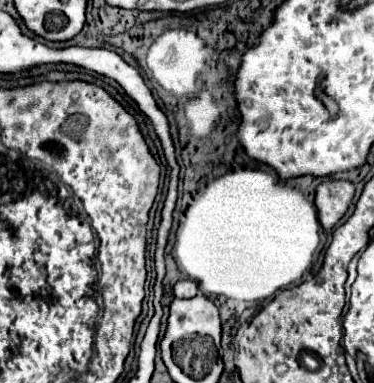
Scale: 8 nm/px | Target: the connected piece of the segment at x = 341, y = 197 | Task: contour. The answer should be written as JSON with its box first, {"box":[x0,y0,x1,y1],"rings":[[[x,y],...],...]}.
{"box":[316,181,354,231],"rings":[[[348,181],[322,183],[316,189],[316,209],[318,221],[328,231],[332,229],[348,211],[354,197],[354,185]]]}

